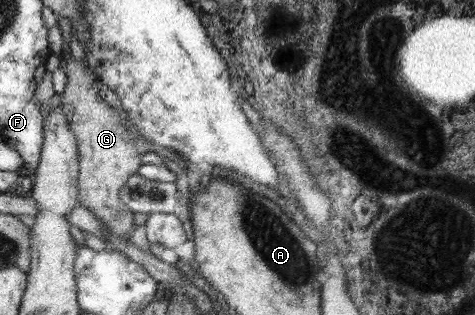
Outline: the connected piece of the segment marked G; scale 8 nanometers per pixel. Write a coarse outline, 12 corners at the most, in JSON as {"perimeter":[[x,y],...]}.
{"perimeter":[[70,55],[62,108],[79,156],[77,205],[131,242],[119,190],[142,153]]}

